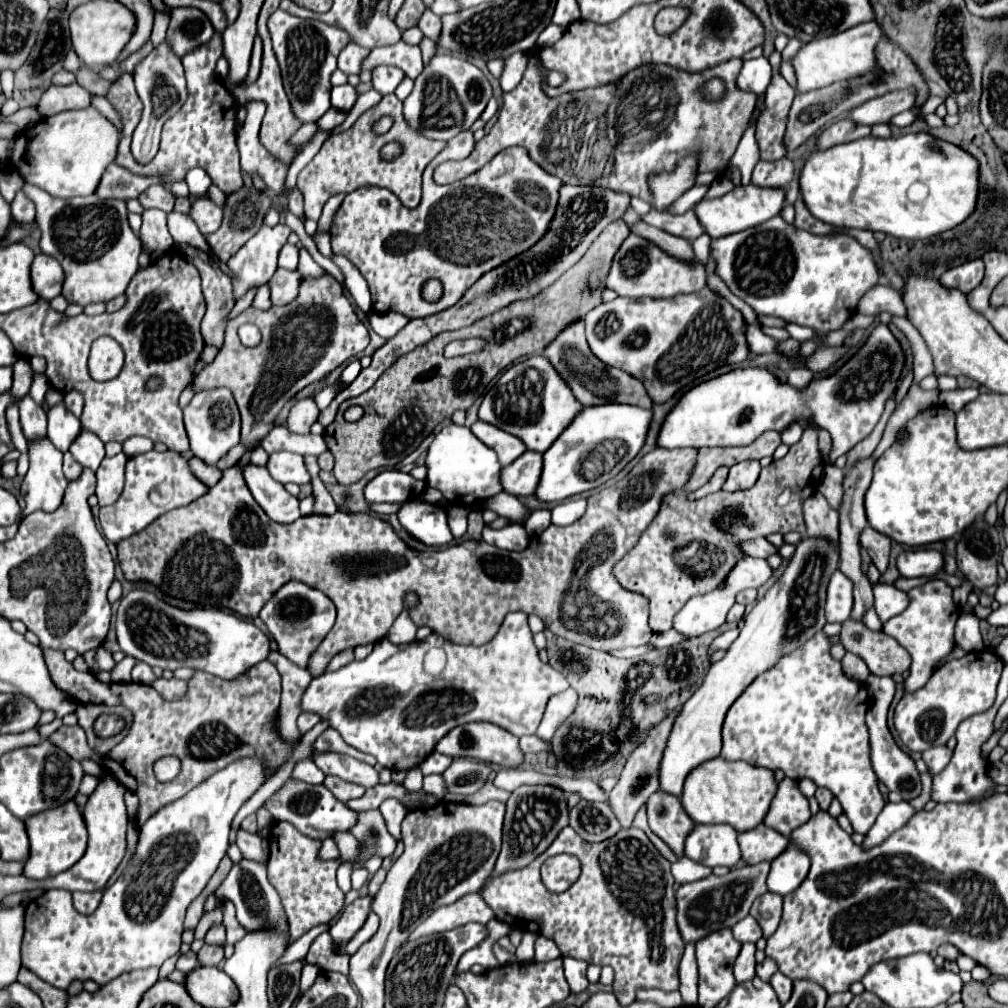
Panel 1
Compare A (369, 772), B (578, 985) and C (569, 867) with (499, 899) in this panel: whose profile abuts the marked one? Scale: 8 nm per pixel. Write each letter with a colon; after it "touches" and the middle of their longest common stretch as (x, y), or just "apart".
A: apart
B: touches (577, 958)
C: touches (571, 884)

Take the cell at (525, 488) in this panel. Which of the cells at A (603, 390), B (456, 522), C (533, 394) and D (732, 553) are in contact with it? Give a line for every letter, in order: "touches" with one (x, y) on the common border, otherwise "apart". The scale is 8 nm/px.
A: apart
B: apart
C: touches (533, 450)
D: apart

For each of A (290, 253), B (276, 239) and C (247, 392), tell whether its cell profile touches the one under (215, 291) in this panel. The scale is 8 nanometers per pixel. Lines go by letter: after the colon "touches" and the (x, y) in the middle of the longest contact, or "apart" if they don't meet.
A: apart
B: touches (233, 289)
C: touches (224, 335)

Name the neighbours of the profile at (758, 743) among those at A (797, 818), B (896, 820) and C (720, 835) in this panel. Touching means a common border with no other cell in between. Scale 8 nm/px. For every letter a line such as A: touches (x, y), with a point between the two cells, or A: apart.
A: touches (791, 778)
B: touches (876, 818)
C: apart

